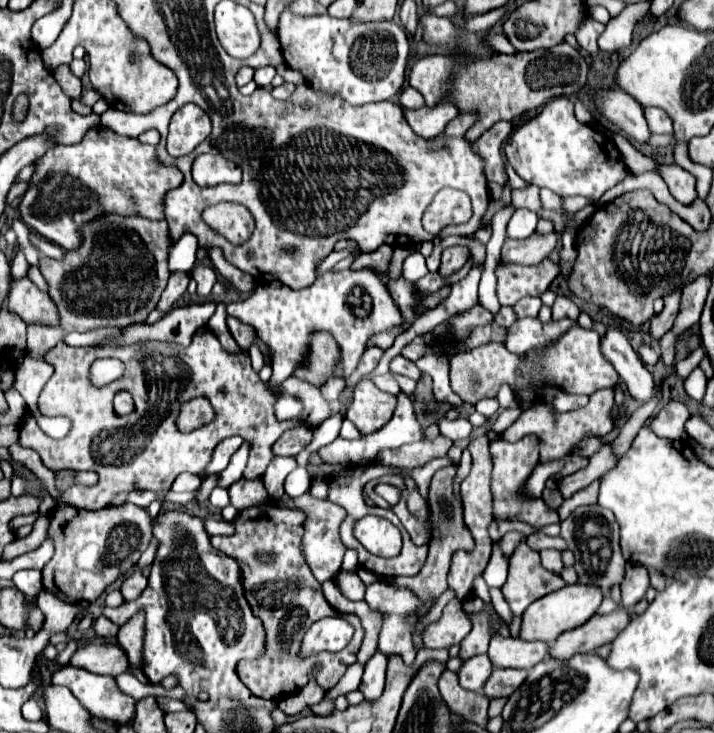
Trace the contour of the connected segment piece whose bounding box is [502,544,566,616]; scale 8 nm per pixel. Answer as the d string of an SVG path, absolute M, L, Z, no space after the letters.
M520 544L510 556L508 580L502 586L502 594L514 616L522 616L534 600L560 590L562 586L566 586L562 576L546 572L538 552L528 548L528 544Z

